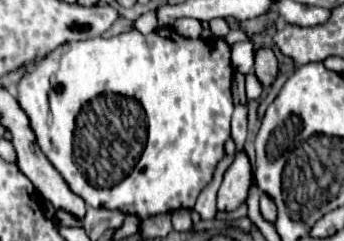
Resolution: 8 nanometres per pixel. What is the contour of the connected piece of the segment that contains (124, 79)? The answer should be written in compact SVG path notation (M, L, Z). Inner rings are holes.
M159 27L149 35L131 29L109 39L95 37L63 43L19 79L17 101L31 121L37 145L75 195L91 207L119 209L147 219L157 213L193 209L197 195L211 181L217 163L223 159L223 143L231 137L229 123L233 113L233 69L229 57L231 49L223 39L211 43L187 39L173 27ZM107 113L109 125L101 125L105 123L101 117Z

